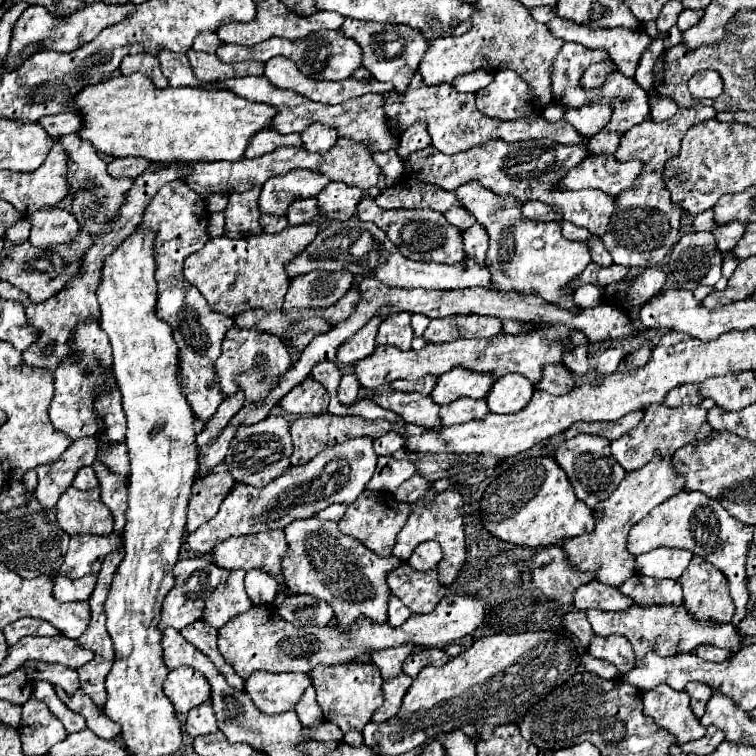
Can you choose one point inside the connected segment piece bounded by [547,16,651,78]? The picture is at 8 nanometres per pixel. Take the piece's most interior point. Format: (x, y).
(625, 47)

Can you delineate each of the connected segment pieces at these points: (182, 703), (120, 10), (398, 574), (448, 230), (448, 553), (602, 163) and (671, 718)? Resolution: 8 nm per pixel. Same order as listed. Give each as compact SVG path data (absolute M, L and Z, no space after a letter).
M181 666L169 672L163 690L173 702L175 712L181 714L187 714L191 708L205 704L205 700L209 700L211 696L211 688L205 676L201 676L201 672L195 672L189 666Z
M89 4L85 6L83 10L77 10L75 14L69 16L69 20L61 20L61 18L55 18L51 16L45 8L41 6L31 6L27 8L21 18L15 22L15 28L13 28L13 36L11 36L11 48L9 48L9 54L5 58L5 68L9 70L17 70L17 66L23 64L23 50L27 46L35 46L35 50L53 50L53 52L71 52L71 50L77 50L79 46L91 42L103 28L107 26L113 26L121 20L125 20L131 12L135 10L135 4L123 4L123 6L109 6L109 4Z
M407 562L389 572L387 584L391 588L391 594L397 596L415 614L433 612L437 600L441 600L445 594L445 588L437 580L435 568L429 572L419 572L413 570Z
M367 196L357 206L357 216L363 222L373 222L375 226L379 226L389 236L389 240L401 250L401 254L409 260L453 264L453 262L459 262L465 258L461 230L451 226L441 212L433 212L433 210L383 210L375 204L373 198Z
M457 490L439 492L429 504L413 504L413 514L409 514L409 520L405 522L403 530L399 532L393 554L401 560L407 560L411 556L411 552L415 550L415 546L421 542L427 542L427 540L435 540L443 548L443 560L441 560L443 574L439 574L439 580L445 588L449 588L459 578L459 572L461 572L461 568L465 564L465 556L467 556L465 528L463 528L463 498Z
M589 154L577 168L569 170L557 188L565 190L583 190L597 188L609 196L617 196L625 188L631 188L633 180L641 172L641 162L617 162L613 156Z
M659 684L657 688L643 692L643 712L651 716L657 726L671 732L679 744L705 734L705 726L701 726L699 718L693 714L685 690L677 692L667 684Z

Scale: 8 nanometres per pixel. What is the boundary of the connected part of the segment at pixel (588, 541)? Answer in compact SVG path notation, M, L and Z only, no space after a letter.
M657 456L647 466L627 472L627 476L613 492L613 496L593 510L595 530L591 534L561 542L561 548L565 550L569 562L581 572L595 572L597 580L603 584L609 584L613 588L621 586L625 580L629 580L629 576L637 572L635 556L629 554L627 550L627 534L631 526L635 526L641 518L645 518L657 504L681 492L683 486L685 478L681 478L681 474L675 470L673 456Z

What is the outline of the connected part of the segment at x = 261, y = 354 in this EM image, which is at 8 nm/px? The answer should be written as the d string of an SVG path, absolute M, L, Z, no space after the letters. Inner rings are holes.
M231 328L223 340L223 354L215 364L217 376L221 380L221 390L225 392L225 396L229 398L235 392L243 390L247 402L257 402L261 398L267 398L271 390L277 386L277 380L289 368L291 368L291 356L281 338L261 332L257 328L251 330Z

